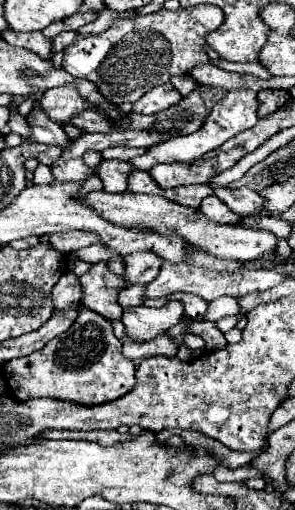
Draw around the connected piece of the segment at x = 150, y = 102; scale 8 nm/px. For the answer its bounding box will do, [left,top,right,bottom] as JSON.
[133,83,181,115]

